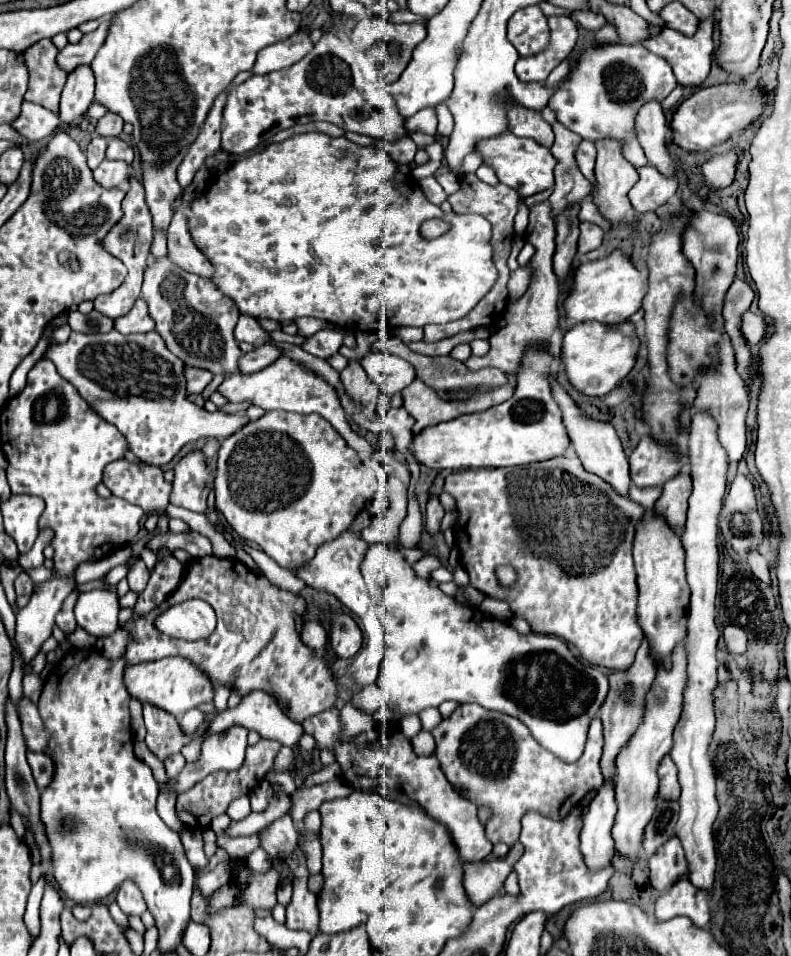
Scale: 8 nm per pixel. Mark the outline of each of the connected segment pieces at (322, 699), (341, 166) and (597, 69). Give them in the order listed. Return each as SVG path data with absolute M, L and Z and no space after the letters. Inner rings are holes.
M201 557L193 559L187 567L187 577L181 585L161 603L157 609L147 613L139 621L129 621L125 629L131 631L131 643L125 653L129 665L155 661L163 657L185 657L195 663L215 687L227 685L237 689L241 697L249 689L263 689L279 705L287 707L287 717L295 723L305 721L305 717L317 715L335 707L337 701L337 681L325 660L313 657L311 649L301 643L295 629L295 617L305 615L305 599L279 589L267 577L249 569L237 559L223 557ZM203 599L217 613L217 627L211 637L199 641L181 641L161 633L155 627L155 619L170 606L187 601Z
M305 133L305 135L295 135L283 143L269 145L263 153L251 155L247 159L241 159L233 163L221 177L211 179L207 189L199 193L199 197L191 205L189 213L189 231L195 241L195 245L209 257L209 261L215 265L215 275L213 283L235 301L239 313L257 317L257 319L275 319L275 321L293 321L295 317L315 317L315 319L325 319L327 323L333 323L335 327L343 331L365 331L365 329L375 329L371 325L371 315L373 317L385 317L389 323L397 325L387 325L387 327L425 327L429 323L449 323L455 319L465 317L493 287L497 281L497 269L491 261L491 225L485 217L481 215L457 215L457 213L443 213L441 207L429 203L429 199L423 195L419 189L417 181L411 175L401 175L397 171L397 165L387 159L387 155L379 149L373 147L359 147L345 137L333 139L323 133ZM431 217L441 217L447 223L451 223L451 231L445 233L439 239L423 239L419 235L419 225L425 219Z
M591 45L587 51L581 53L569 81L565 81L549 99L549 107L557 113L557 119L567 129L581 135L583 139L623 139L625 159L629 159L639 169L645 167L649 161L639 147L633 131L637 109L651 99L663 101L675 89L675 85L677 81L667 61L649 53L643 45Z

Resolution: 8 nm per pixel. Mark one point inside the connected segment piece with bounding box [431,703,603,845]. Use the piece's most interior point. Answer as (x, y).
(492, 755)

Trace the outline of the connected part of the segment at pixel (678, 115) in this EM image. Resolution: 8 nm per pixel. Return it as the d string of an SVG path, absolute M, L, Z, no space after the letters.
M723 83L715 87L701 87L687 97L673 113L671 131L673 143L685 151L707 151L717 143L723 143L731 133L745 129L761 115L763 93L759 87L747 89L745 83Z

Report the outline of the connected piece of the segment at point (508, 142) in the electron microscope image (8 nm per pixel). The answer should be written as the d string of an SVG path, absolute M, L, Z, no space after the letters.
M505 131L497 137L483 139L481 143L477 141L475 151L483 157L483 165L489 165L497 173L499 181L509 185L511 189L517 189L517 193L521 197L527 197L527 195L543 191L547 187L553 187L555 159L549 149L545 149L543 145L539 145L533 139L523 139L523 137L517 137L509 131Z

